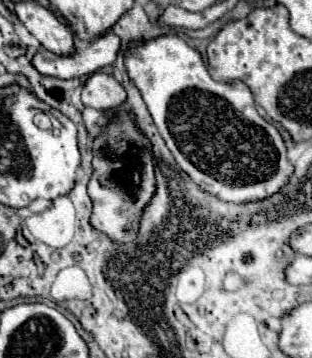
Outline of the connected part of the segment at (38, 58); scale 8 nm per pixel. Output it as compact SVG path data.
M109 31L91 43L77 39L73 55L57 57L51 51L39 51L33 57L33 67L43 77L73 79L73 77L91 75L107 65L113 65L119 51L121 51L121 39Z

